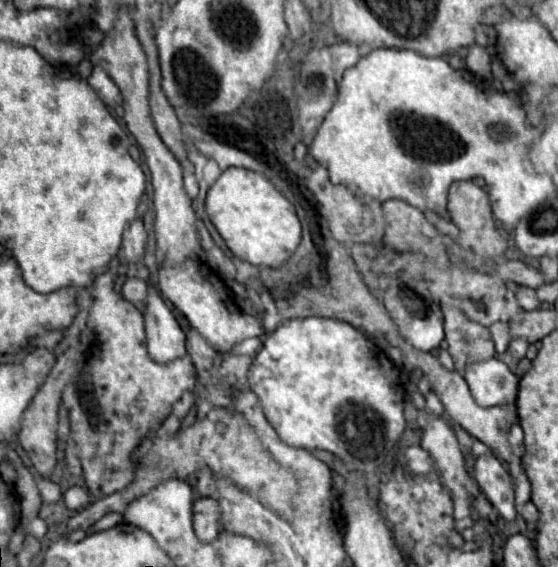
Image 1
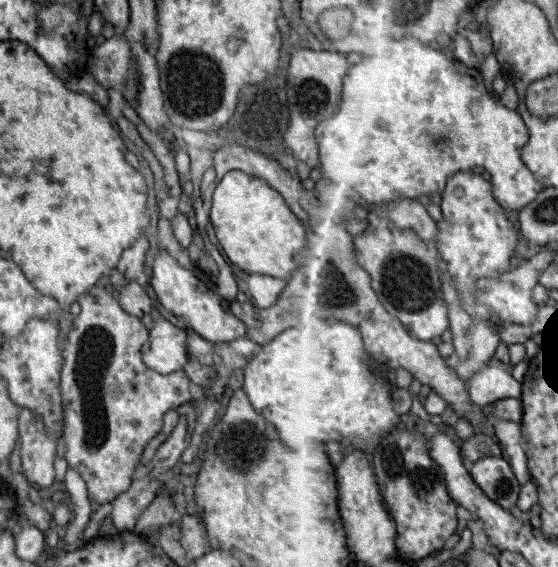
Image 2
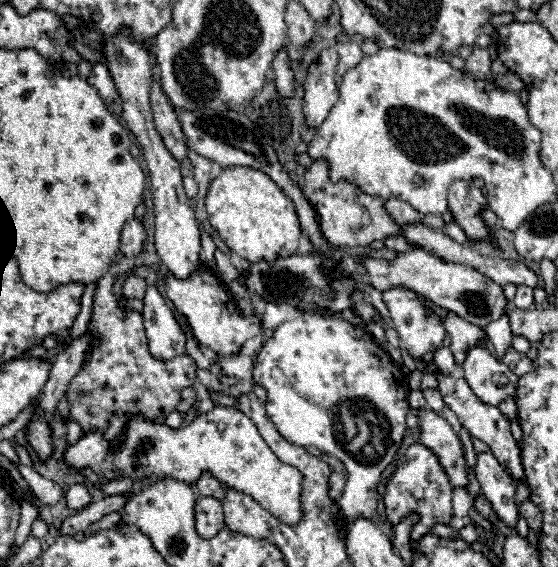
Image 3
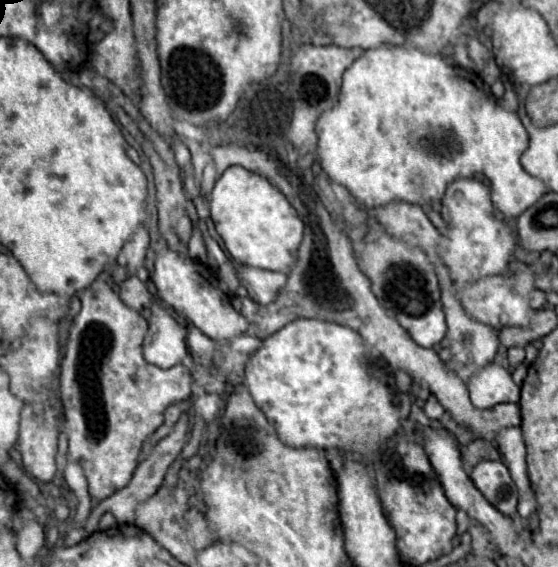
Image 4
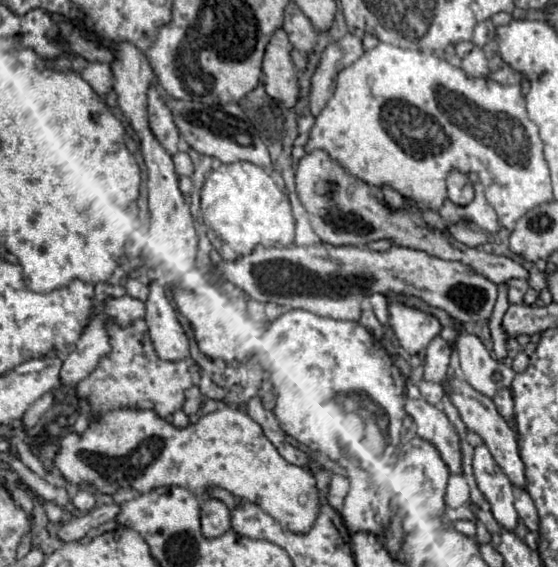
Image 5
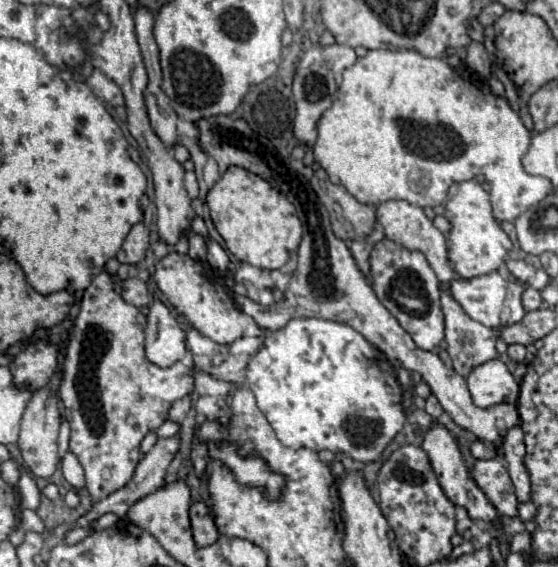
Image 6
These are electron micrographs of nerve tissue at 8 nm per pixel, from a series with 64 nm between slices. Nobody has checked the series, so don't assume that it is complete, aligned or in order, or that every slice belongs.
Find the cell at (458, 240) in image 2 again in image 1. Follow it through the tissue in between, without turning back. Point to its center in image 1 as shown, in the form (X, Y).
(469, 208)

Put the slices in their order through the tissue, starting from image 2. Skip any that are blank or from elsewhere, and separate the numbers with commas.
2, 4, 6, 1, 3, 5

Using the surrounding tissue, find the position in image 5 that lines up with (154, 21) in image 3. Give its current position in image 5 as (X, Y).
(150, 17)

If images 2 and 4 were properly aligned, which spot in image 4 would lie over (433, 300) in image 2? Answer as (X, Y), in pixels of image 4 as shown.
(433, 305)

